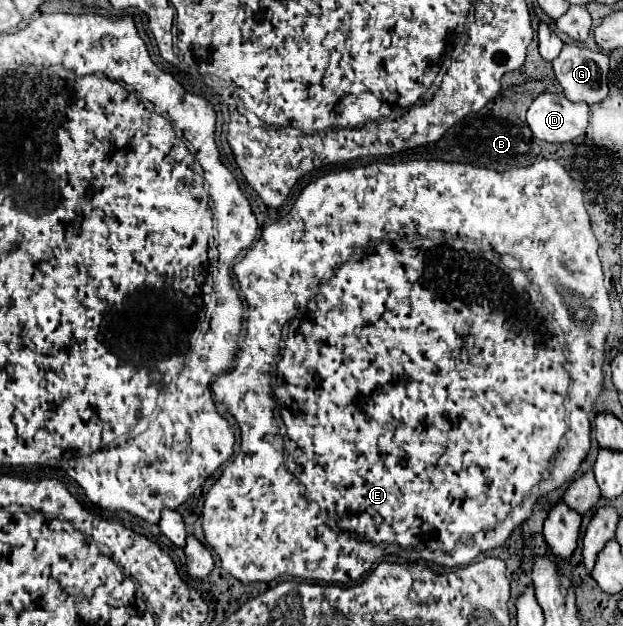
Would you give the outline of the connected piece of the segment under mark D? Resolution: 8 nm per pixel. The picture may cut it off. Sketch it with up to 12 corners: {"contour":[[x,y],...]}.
{"contour":[[541,93],[527,111],[533,135],[549,143],[585,133],[589,105]]}

